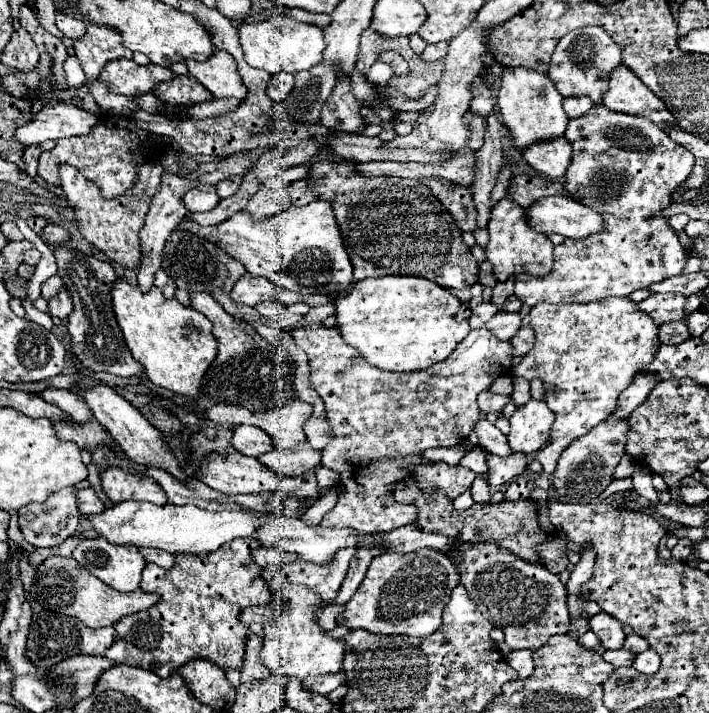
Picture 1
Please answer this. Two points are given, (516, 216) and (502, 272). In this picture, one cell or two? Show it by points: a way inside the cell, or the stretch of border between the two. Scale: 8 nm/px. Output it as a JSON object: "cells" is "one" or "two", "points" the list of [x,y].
{"cells":"one","points":[[507,226]]}

